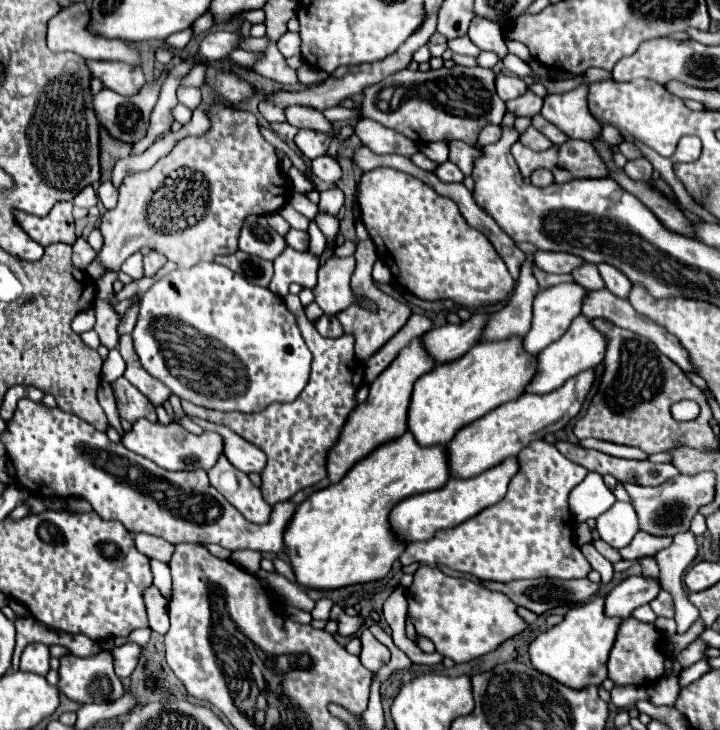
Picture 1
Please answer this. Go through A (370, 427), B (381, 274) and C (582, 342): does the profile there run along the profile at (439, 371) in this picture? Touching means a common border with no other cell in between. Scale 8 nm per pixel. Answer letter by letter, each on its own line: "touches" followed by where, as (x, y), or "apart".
A: touches (411, 395)
B: apart
C: touches (534, 374)

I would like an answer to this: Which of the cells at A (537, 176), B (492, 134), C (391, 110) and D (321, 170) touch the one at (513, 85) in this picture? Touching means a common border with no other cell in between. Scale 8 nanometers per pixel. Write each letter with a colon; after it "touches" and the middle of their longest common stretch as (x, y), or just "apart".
A: apart
B: apart
C: touches (496, 91)
D: apart

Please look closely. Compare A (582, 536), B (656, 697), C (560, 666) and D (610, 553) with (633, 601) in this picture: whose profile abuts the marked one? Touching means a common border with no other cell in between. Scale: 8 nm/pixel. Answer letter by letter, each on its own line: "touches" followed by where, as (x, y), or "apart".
A: apart
B: apart
C: touches (609, 615)
D: apart

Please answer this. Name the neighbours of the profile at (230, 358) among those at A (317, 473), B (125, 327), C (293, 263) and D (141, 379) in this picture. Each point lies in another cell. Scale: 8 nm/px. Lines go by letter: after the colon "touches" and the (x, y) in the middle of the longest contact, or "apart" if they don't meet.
A: touches (274, 402)
B: touches (137, 316)
C: touches (275, 293)
D: touches (145, 369)

